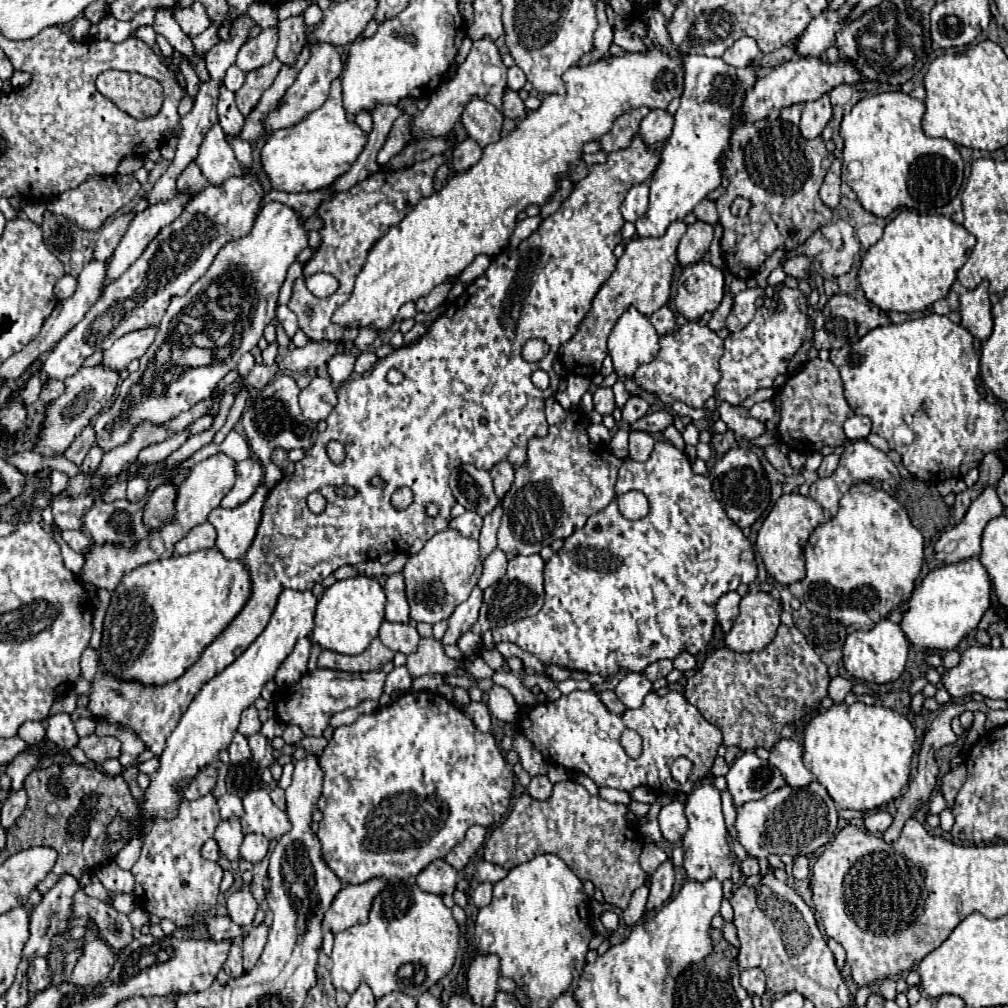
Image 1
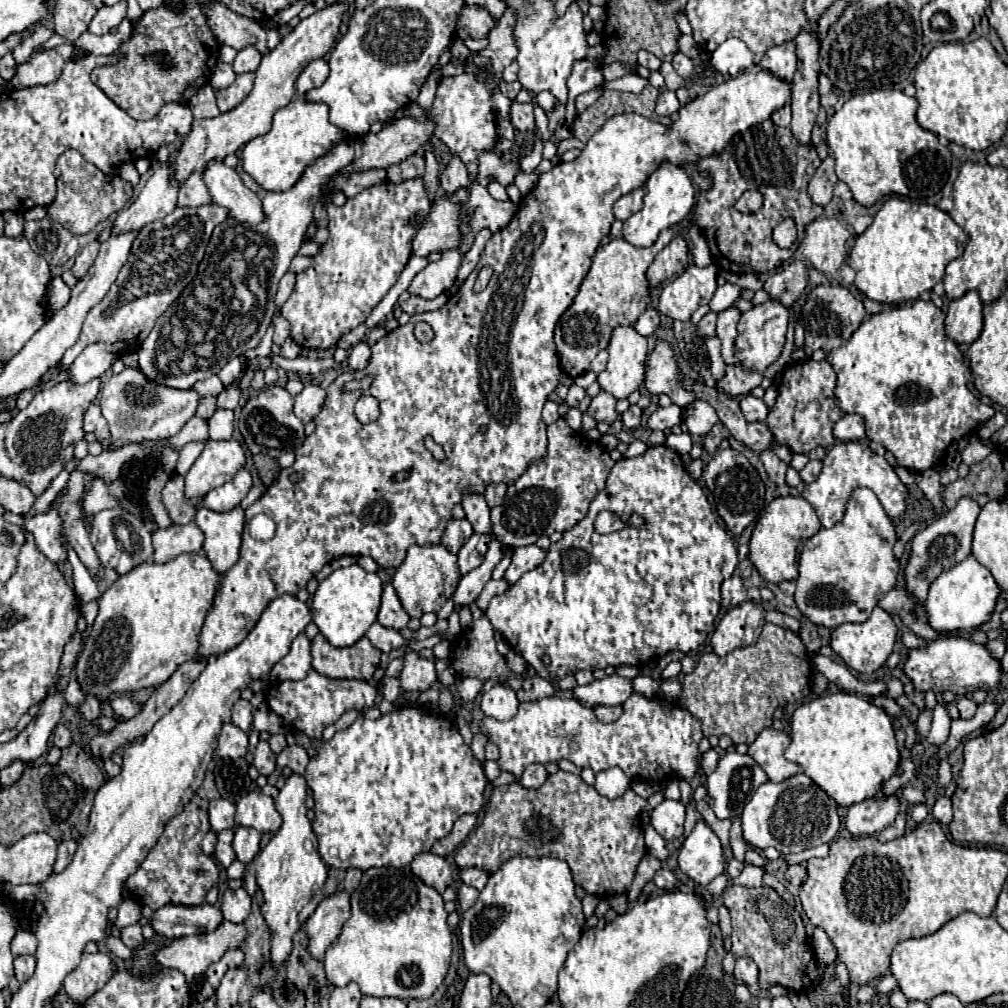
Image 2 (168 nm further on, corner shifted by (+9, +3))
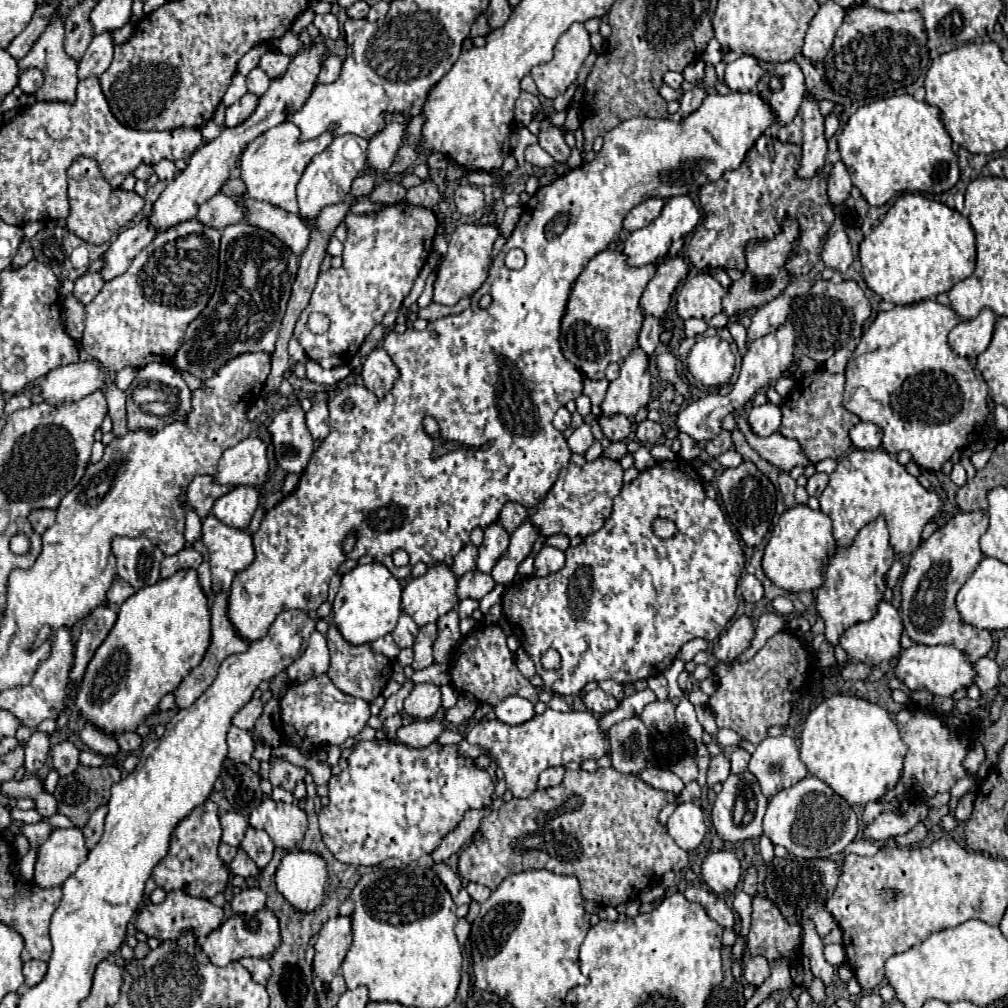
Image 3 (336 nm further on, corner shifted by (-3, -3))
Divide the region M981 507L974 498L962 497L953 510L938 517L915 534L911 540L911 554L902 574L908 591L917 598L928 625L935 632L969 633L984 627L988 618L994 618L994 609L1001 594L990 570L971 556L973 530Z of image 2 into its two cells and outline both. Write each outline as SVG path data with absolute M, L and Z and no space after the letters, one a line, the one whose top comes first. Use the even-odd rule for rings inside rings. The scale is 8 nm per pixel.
M962 497L953 510L938 517L925 529L919 530L911 540L910 558L902 574L905 575L905 585L908 591L917 598L920 607L927 597L930 585L938 578L939 574L947 568L963 562L967 556L971 555L973 530L980 512L981 507L974 498Z
M967 556L963 562L942 571L930 585L927 597L921 606L928 625L935 632L950 634L955 631L969 633L984 627L988 618L994 618L994 609L1001 594L1000 587L990 570L980 564L974 556Z

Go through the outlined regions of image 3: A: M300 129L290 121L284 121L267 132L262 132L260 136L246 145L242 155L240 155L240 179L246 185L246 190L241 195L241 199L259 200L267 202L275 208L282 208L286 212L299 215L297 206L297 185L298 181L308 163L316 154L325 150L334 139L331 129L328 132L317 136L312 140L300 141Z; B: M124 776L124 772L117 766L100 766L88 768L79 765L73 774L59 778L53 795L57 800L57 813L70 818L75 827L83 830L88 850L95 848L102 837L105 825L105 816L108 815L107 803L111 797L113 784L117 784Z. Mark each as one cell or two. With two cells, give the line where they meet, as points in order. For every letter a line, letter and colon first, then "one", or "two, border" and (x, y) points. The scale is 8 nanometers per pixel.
A: one
B: two, border (106, 805), (100, 805), (89, 816), (82, 828)

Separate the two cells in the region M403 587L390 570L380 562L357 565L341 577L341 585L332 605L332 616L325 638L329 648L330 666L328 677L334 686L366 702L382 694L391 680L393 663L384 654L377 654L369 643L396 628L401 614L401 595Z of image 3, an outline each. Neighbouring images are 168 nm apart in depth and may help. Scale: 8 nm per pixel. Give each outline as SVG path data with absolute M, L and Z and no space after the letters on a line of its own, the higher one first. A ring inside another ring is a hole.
M380 562L357 565L341 577L341 585L332 605L331 622L353 646L372 643L396 628L401 614L403 587L390 570Z
M330 622L325 638L327 639L330 656L328 677L330 677L334 686L344 692L344 694L348 694L348 696L362 698L362 700L366 700L368 703L380 696L388 681L391 680L393 671L391 659L388 659L384 654L374 652L370 648L369 643L357 646L348 643L333 622Z

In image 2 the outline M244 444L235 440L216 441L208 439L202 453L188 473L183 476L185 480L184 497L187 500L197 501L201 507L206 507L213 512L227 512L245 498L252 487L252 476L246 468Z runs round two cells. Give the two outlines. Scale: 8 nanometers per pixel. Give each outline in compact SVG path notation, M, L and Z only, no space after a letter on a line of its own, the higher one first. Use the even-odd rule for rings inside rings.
M208 439L200 456L183 476L184 497L200 502L210 490L228 482L245 464L243 447L244 444L235 439L227 441Z
M240 468L223 486L210 490L206 496L199 502L201 507L206 507L213 512L227 512L245 498L246 493L252 487L252 476L246 468Z

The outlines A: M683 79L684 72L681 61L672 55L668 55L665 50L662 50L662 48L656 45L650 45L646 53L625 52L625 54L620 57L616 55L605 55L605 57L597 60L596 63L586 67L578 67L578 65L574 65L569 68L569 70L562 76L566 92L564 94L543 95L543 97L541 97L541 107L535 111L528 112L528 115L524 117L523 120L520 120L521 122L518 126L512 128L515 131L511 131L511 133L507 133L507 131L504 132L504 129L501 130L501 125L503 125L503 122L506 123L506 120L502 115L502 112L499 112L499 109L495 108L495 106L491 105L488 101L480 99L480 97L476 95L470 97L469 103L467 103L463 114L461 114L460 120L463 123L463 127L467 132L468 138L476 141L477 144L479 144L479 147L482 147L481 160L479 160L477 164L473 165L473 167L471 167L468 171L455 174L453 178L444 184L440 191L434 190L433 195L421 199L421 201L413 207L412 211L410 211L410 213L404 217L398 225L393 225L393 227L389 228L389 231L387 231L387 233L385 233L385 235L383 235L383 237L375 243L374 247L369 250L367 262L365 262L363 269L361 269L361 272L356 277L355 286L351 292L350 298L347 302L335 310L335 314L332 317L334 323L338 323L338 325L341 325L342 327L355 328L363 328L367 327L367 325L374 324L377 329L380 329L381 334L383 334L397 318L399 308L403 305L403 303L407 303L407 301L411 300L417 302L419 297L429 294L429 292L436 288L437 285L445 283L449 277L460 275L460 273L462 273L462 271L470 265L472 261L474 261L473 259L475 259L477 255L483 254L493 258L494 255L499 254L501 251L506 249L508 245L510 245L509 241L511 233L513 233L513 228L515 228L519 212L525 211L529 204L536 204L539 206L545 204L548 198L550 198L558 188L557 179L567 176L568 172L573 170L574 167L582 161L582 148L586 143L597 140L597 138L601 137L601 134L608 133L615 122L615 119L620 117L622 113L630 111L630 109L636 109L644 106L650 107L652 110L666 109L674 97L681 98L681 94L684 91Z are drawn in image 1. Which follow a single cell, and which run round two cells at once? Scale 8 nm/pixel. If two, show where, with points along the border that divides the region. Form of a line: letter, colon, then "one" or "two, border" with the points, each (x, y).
A: two, border (503, 131), (497, 142), (489, 143), (482, 148)

